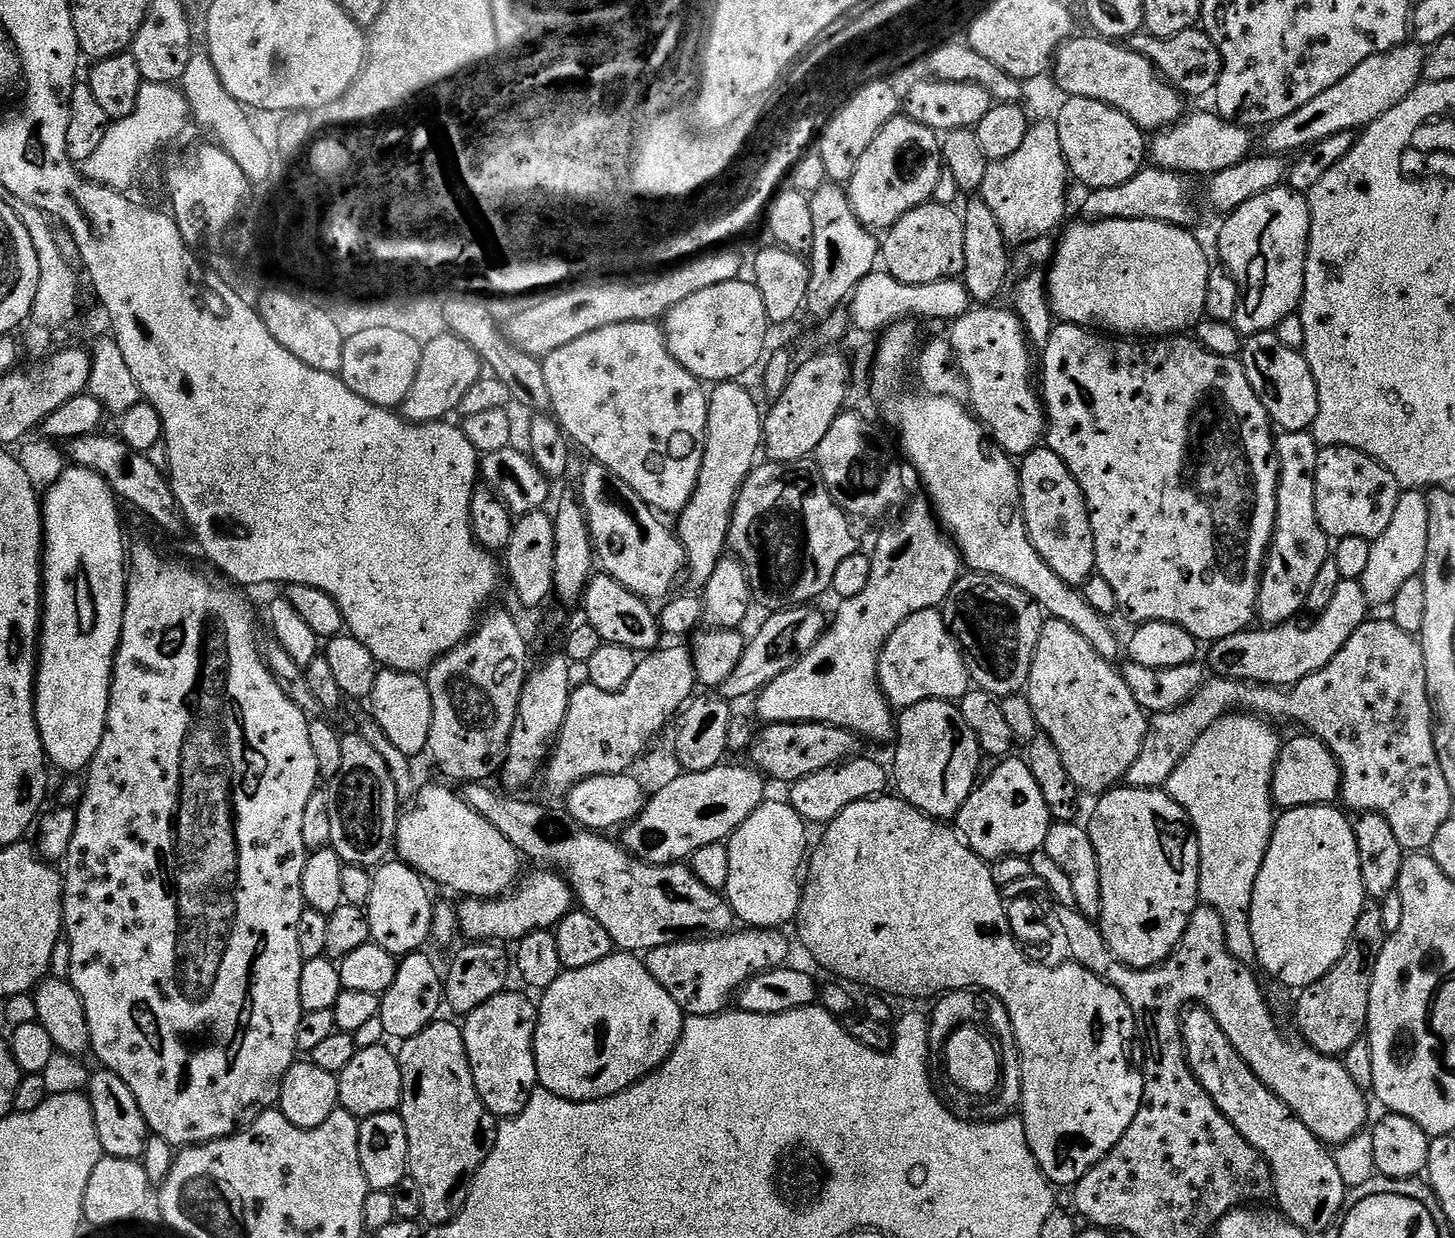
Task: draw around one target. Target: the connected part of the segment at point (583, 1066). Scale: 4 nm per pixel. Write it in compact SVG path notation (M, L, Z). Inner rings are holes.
M613 951L612 955L602 958L602 962L594 962L594 966L582 966L582 970L564 970L550 987L543 989L541 1000L538 1000L536 1014L536 1041L534 1042L534 1054L536 1055L536 1069L538 1070L539 1087L550 1090L550 1094L558 1094L558 1098L576 1100L579 1104L591 1100L601 1100L607 1096L618 1094L626 1090L631 1084L637 1084L642 1078L646 1078L654 1069L661 1068L671 1056L674 1046L680 1041L680 1035L684 1029L686 1019L683 1010L658 986L654 974L644 965L639 955L631 952Z

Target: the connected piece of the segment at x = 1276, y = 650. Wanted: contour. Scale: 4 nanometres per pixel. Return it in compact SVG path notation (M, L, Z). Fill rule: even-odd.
M1341 580L1330 606L1315 617L1309 628L1299 628L1299 623L1273 624L1271 626L1256 626L1246 632L1230 634L1230 638L1222 638L1211 645L1208 652L1207 667L1213 677L1222 680L1242 680L1250 684L1270 684L1273 688L1287 689L1289 686L1302 682L1310 674L1322 670L1350 642L1350 634L1358 630L1370 616L1370 605L1362 590L1359 580Z

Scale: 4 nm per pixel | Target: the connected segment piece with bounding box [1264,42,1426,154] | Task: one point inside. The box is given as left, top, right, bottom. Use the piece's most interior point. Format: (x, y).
(1385, 80)

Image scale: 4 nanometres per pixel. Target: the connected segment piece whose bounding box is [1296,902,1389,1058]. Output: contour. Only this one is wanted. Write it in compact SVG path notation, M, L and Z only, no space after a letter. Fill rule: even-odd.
M1365 903L1362 914L1358 914L1350 946L1346 946L1346 954L1342 954L1342 958L1338 958L1336 965L1325 976L1318 978L1318 982L1299 989L1296 1024L1300 1027L1299 1035L1314 1050L1340 1058L1346 1050L1350 1050L1350 1046L1354 1046L1354 1042L1365 1035L1370 1014L1370 986L1374 982L1374 966L1388 937L1389 933L1382 926L1379 903Z

